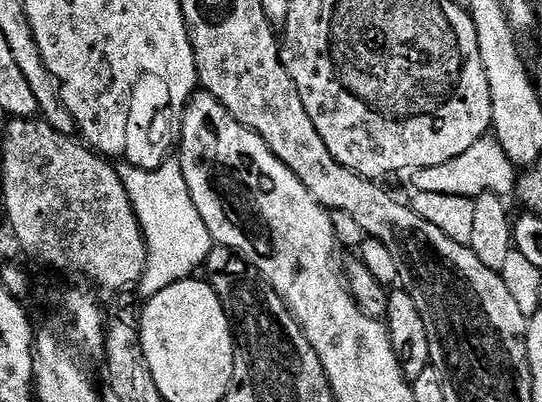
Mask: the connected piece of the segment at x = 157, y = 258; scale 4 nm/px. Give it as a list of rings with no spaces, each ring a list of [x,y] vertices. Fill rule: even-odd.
[[[168,158],[161,167],[153,170],[135,168],[123,162],[117,171],[129,194],[129,202],[133,202],[137,222],[147,243],[145,274],[137,288],[144,292],[144,297],[150,298],[160,294],[165,286],[173,286],[173,282],[194,277],[198,273],[195,271],[206,265],[213,241],[205,226],[205,218],[201,218],[197,206],[193,206],[193,194],[189,194],[189,186],[185,186],[185,174],[178,159]]]

